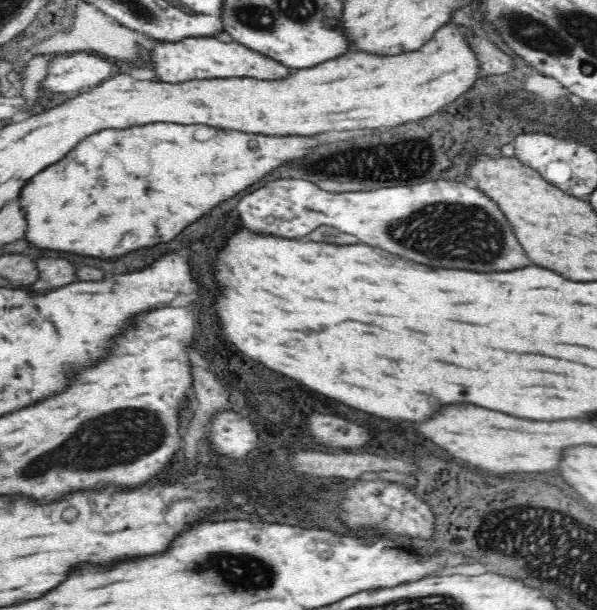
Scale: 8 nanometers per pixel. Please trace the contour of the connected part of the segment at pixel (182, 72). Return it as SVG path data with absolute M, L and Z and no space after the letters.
M206 38L182 39L180 43L156 42L157 46L152 52L152 69L155 70L156 76L166 83L186 83L186 81L204 81L204 79L226 79L226 77L282 81L290 77L292 70L279 61L236 42Z

